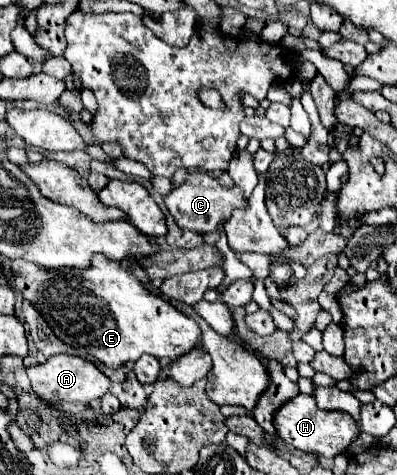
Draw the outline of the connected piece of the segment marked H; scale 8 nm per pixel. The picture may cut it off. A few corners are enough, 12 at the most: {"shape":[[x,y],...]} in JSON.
{"shape":[[297,394],[273,416],[277,438],[335,458],[359,436],[345,412]]}

